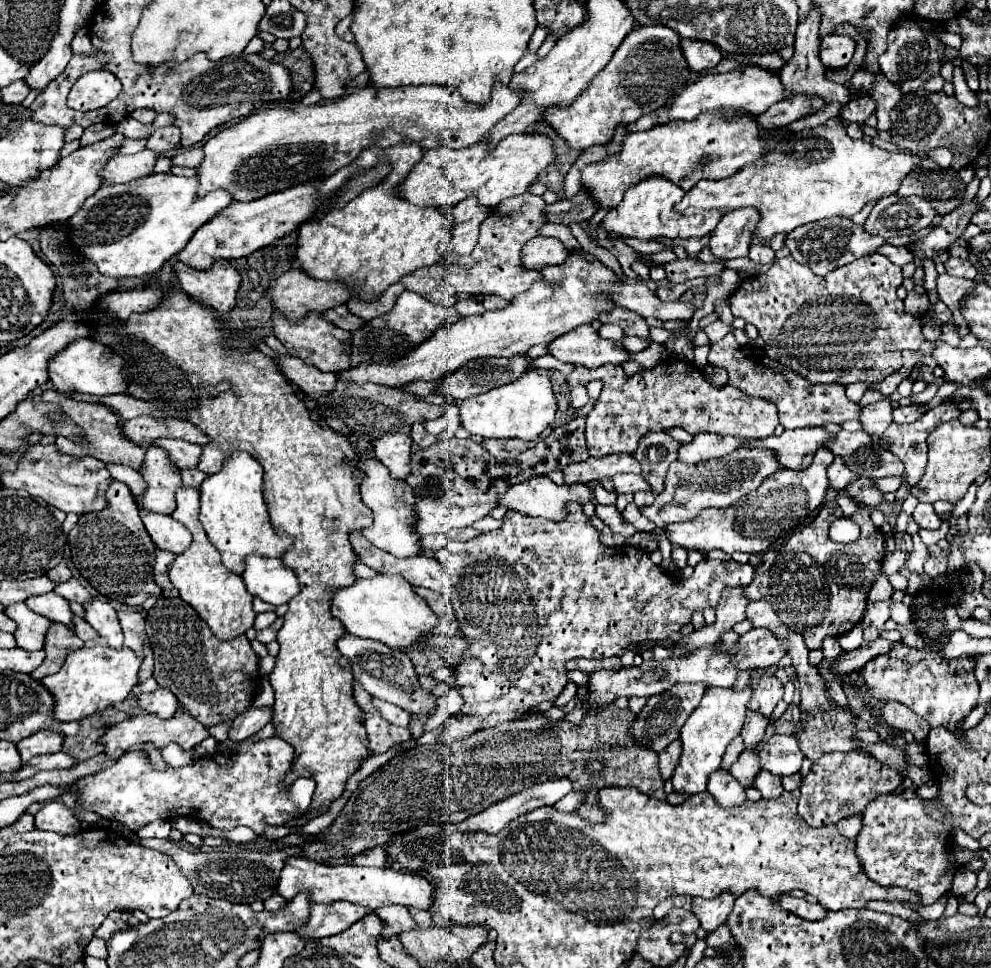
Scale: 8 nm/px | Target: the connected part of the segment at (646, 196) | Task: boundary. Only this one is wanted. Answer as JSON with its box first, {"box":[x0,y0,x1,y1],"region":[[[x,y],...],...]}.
{"box":[599,176,721,240],"region":[[[651,176],[641,180],[637,186],[631,186],[623,200],[607,212],[603,218],[599,230],[603,230],[611,240],[617,238],[639,238],[639,240],[655,240],[655,238],[693,238],[693,236],[707,236],[719,222],[721,214],[717,210],[685,210],[685,214],[679,214],[673,210],[673,204],[677,204],[685,192],[675,186],[673,182],[661,178],[661,176]]]}

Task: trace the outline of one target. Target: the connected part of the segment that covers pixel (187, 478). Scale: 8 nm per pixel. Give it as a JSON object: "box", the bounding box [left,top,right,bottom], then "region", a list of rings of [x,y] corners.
{"box":[181,470,207,490],"region":[[[183,470],[181,476],[183,476],[183,484],[185,486],[193,486],[197,490],[201,488],[201,482],[207,478],[207,474],[201,472],[201,470]]]}

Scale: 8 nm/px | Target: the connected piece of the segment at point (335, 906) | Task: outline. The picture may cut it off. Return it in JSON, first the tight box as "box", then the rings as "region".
{"box":[297,902,371,938],"region":[[[331,902],[331,904],[311,904],[311,918],[307,926],[299,928],[297,934],[309,938],[327,938],[347,930],[353,922],[371,914],[365,906],[355,906],[351,902]]]}

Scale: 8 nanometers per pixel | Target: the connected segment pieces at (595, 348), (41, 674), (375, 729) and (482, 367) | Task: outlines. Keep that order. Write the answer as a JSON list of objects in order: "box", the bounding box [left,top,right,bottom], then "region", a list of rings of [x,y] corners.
[{"box":[549,326,631,368],"region":[[[579,326],[549,344],[549,354],[571,364],[599,368],[603,364],[623,364],[631,360],[623,342],[605,340],[593,326]]]},{"box":[31,624,83,680],"region":[[[53,624],[47,632],[47,638],[45,638],[45,662],[31,674],[31,678],[35,680],[41,680],[49,674],[55,674],[59,668],[61,668],[61,662],[65,658],[65,654],[73,648],[79,648],[83,644],[83,640],[77,638],[75,632],[71,632],[67,626],[61,626],[61,624]]]},{"box":[363,716,411,754],"region":[[[363,716],[363,724],[367,728],[367,736],[369,736],[369,748],[375,754],[383,754],[387,752],[393,744],[397,742],[405,742],[407,738],[411,738],[409,728],[399,728],[389,724],[385,718],[381,716]]]},{"box":[439,356,533,400],"region":[[[529,356],[477,358],[467,362],[457,372],[449,374],[441,382],[439,394],[453,396],[455,400],[465,400],[473,394],[481,394],[491,388],[509,384],[521,378],[521,374],[531,368],[533,368],[533,360]]]}]

